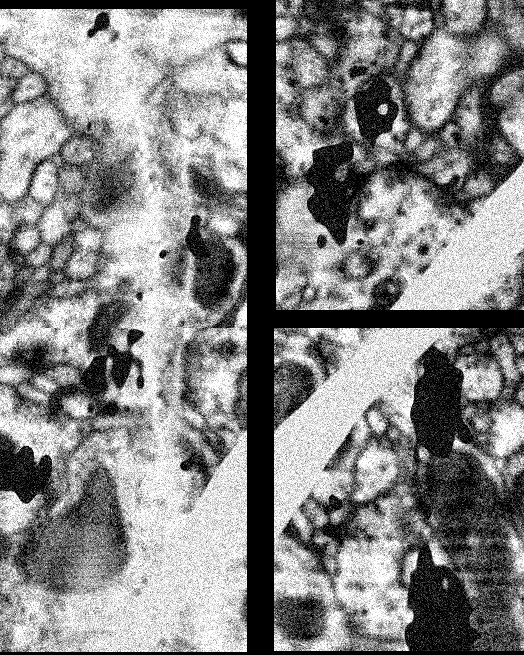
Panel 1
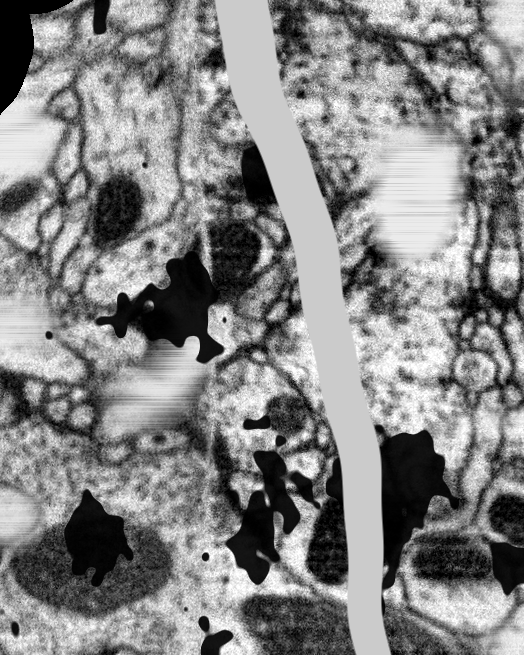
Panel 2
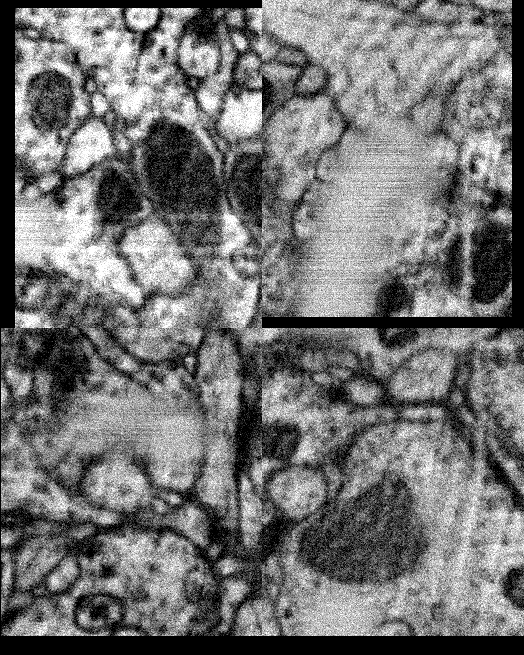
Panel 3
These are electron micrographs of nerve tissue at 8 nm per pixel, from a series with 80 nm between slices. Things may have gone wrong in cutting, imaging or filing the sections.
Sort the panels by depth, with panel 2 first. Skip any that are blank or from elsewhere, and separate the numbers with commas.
2, 3, 1

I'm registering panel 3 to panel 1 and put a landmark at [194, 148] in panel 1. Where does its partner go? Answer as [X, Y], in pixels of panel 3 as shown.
[476, 152]

